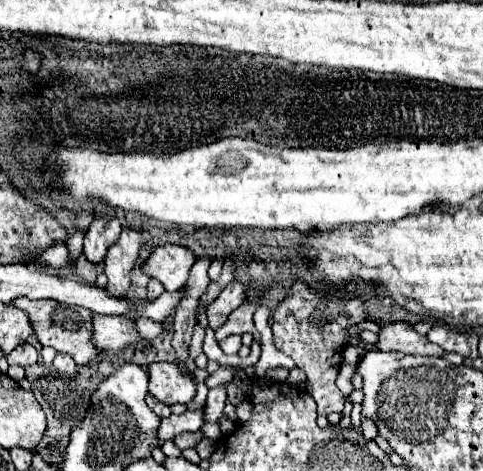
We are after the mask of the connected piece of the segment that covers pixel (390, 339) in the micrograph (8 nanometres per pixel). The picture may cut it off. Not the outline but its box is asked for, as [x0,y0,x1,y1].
[378,323,444,357]

